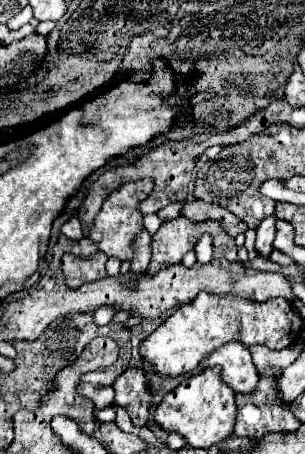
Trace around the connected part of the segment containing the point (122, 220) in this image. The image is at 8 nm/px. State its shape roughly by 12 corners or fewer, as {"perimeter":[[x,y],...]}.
{"perimeter":[[152,179],[124,183],[84,231],[108,257],[132,259],[138,203]]}

